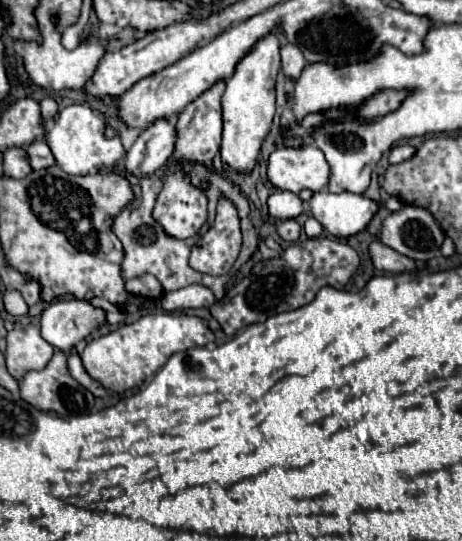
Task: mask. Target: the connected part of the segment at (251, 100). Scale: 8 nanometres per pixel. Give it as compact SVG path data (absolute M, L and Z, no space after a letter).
M274 33L260 39L254 49L236 65L232 79L226 81L226 91L222 95L224 111L224 135L220 157L222 163L240 173L250 173L258 163L258 153L266 141L272 119L274 119L274 101L276 101L276 75L280 69L280 41Z

